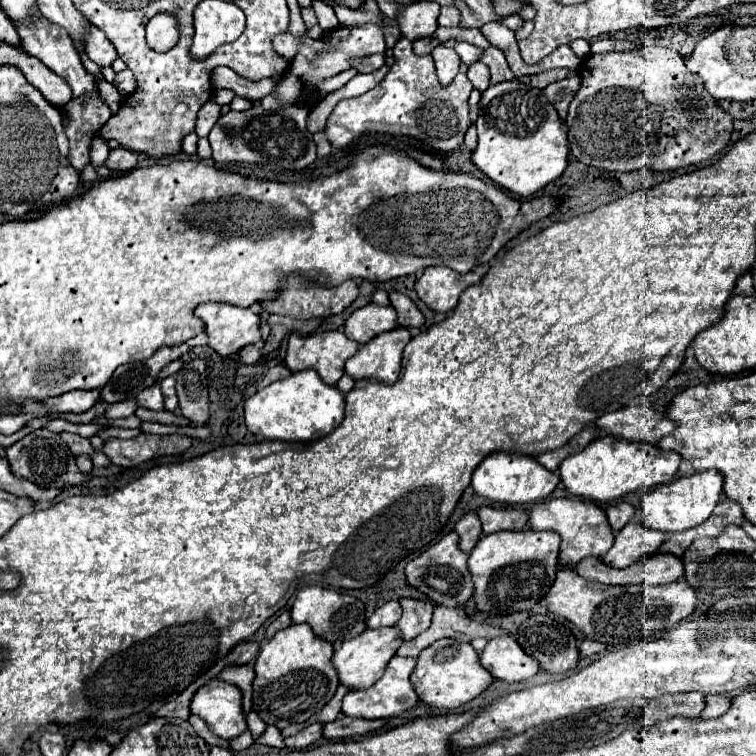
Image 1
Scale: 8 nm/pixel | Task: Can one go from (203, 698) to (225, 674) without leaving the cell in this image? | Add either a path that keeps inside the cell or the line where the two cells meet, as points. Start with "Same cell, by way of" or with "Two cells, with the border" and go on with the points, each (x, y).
Two cells, with the border (218, 678), (242, 690), (242, 706), (244, 715), (247, 717)

